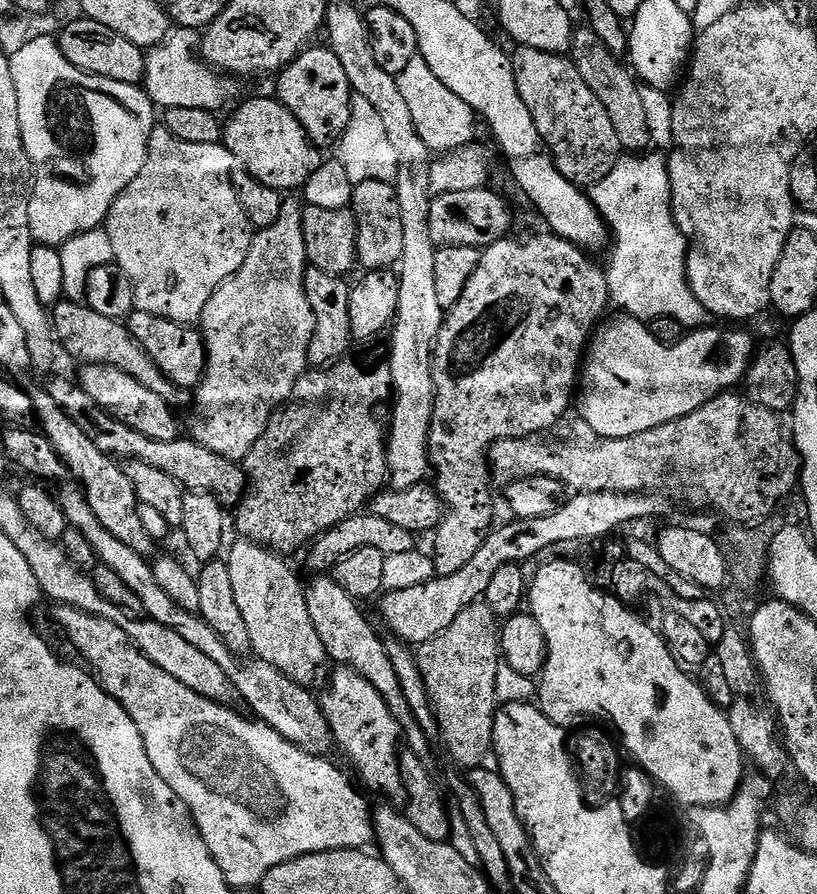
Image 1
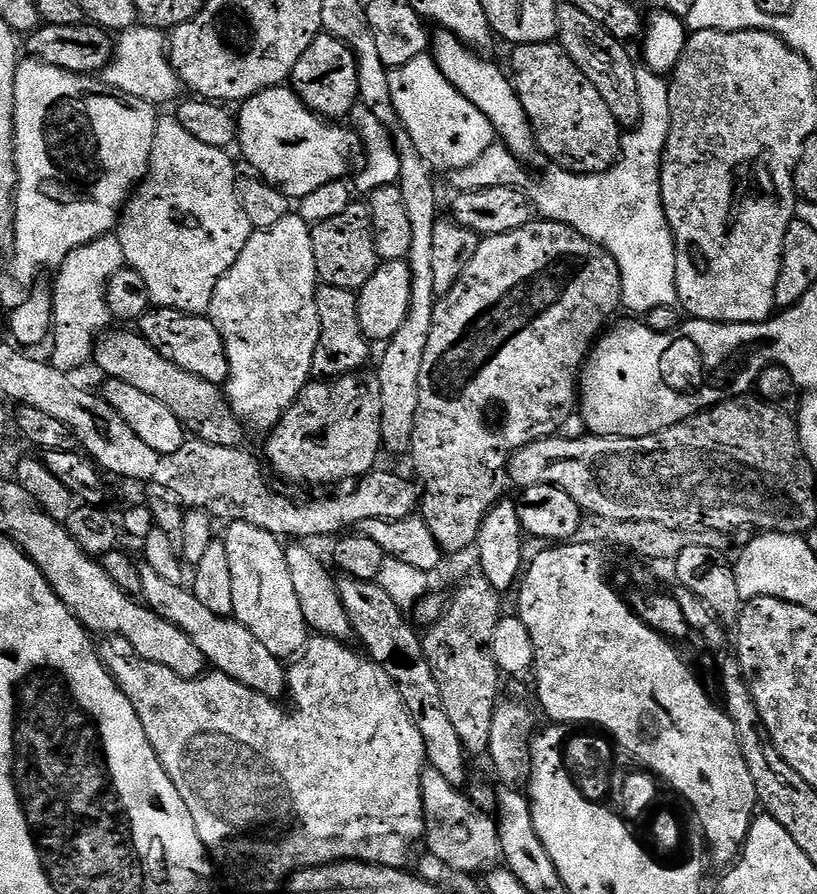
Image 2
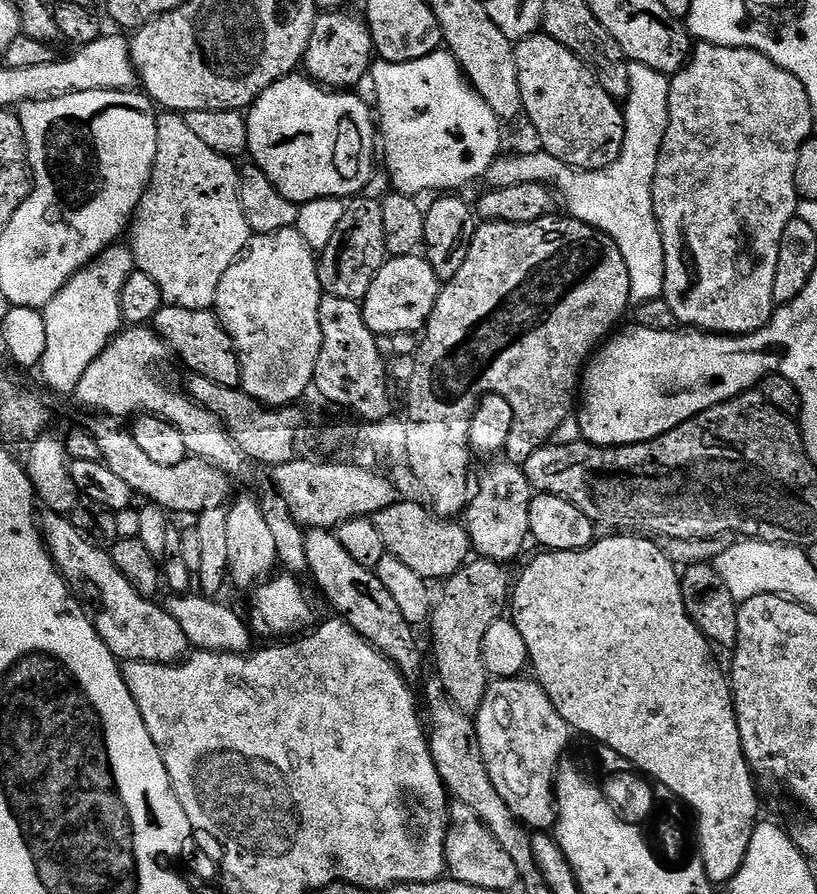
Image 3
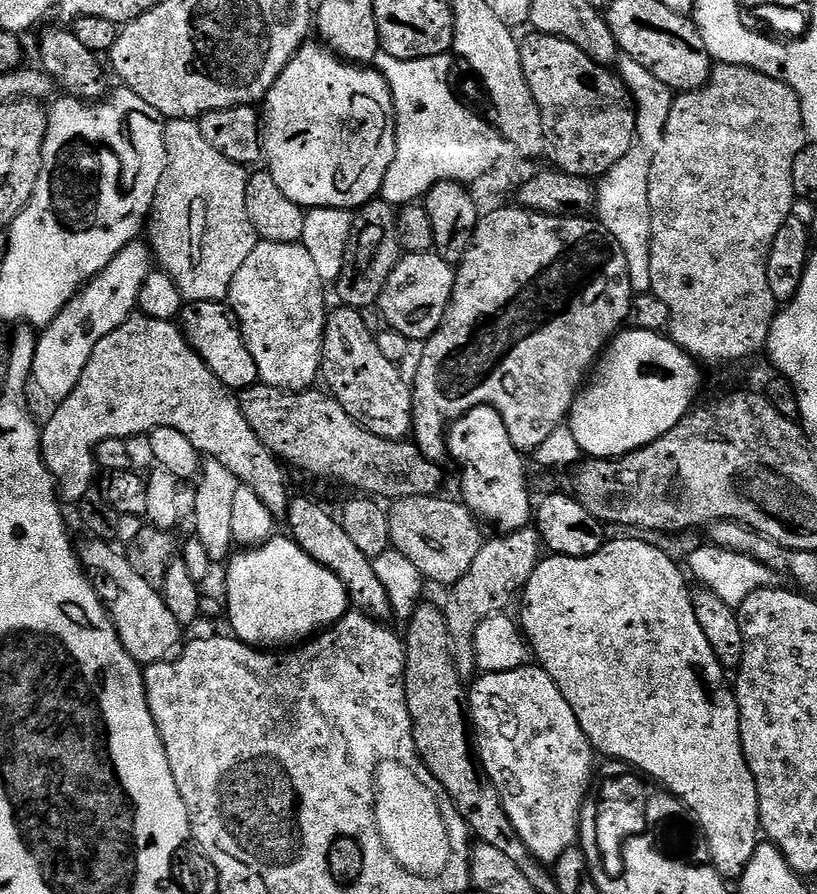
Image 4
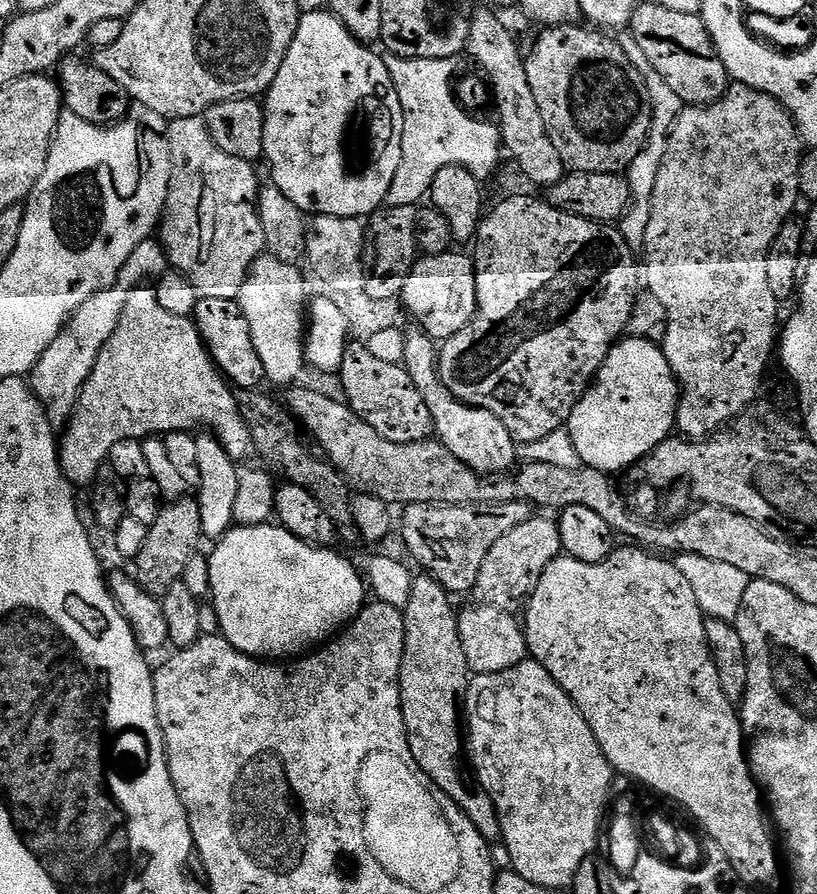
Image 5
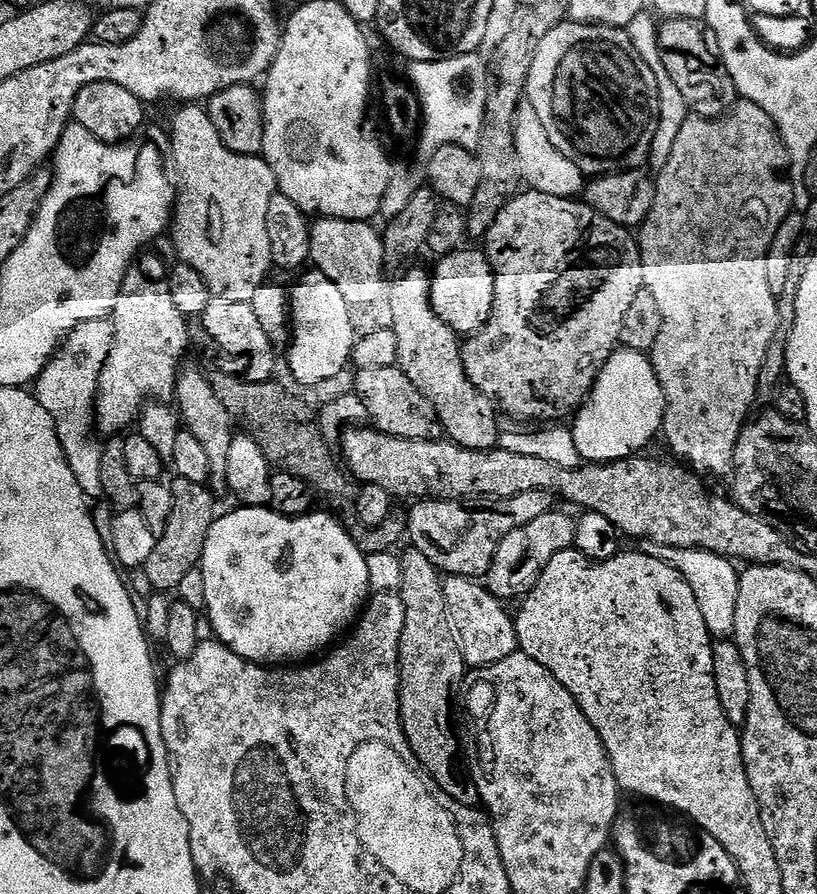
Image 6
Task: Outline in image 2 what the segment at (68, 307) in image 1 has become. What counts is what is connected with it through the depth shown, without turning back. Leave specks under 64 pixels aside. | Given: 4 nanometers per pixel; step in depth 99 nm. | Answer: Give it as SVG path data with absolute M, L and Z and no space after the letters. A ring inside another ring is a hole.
M109 330L96 341L94 364L97 364L105 372L105 377L126 382L126 386L134 386L137 390L143 390L145 394L150 394L150 398L158 398L158 402L170 406L174 418L178 418L178 422L184 424L185 433L191 434L197 440L205 440L211 444L230 446L231 448L239 448L245 443L245 425L241 424L240 419L234 414L234 410L228 405L228 397L221 385L206 382L206 378L198 378L198 374L190 374L186 370L182 370L182 366L174 366L174 362L162 358L162 354L158 354L158 350L154 350L154 346L150 346L150 342L146 342L146 338L141 336L139 331L116 331Z

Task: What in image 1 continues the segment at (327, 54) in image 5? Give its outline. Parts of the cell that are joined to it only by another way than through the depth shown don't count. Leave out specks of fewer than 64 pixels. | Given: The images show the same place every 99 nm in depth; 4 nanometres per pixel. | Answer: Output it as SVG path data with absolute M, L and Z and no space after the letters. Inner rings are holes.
M260 96L257 100L246 101L223 125L222 143L243 171L274 191L288 194L291 188L303 189L316 169L318 152L306 130L302 130L298 118L294 118L279 99L271 99Z

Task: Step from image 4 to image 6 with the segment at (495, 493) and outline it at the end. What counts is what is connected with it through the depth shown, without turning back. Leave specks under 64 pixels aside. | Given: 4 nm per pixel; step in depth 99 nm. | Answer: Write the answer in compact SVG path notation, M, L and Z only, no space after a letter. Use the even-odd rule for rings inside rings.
M411 268L397 275L386 292L386 305L392 315L391 329L398 340L396 364L426 394L442 422L445 437L453 444L474 450L497 447L502 433L501 426L496 425L498 409L489 396L470 382L462 366L461 337L434 314L430 302L431 275L420 268Z

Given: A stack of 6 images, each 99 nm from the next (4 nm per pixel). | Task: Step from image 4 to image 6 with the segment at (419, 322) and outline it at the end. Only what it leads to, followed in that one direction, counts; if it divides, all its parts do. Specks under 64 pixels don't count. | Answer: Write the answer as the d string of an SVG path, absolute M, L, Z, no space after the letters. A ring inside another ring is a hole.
M461 250L448 256L441 256L435 261L436 269L431 269L432 285L430 302L434 314L446 322L461 337L467 338L481 328L490 318L494 306L494 278L488 257L483 251L467 252Z

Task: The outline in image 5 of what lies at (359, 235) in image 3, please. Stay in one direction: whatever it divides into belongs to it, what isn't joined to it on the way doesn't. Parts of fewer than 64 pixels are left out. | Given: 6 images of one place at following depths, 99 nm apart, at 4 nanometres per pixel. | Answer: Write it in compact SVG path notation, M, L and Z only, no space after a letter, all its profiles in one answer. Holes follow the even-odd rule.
M398 206L379 208L366 220L366 268L370 275L366 280L366 292L376 299L395 301L400 293L400 279L408 275L413 264L418 259L416 246L416 213L413 206Z

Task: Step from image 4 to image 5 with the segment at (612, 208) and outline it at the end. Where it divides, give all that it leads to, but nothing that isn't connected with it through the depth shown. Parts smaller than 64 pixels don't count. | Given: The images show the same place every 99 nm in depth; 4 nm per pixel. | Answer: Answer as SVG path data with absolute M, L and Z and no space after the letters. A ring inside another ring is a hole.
M648 74L644 80L644 88L647 103L648 100L652 103L652 108L650 107L651 128L648 131L648 141L638 154L638 158L634 158L634 162L626 169L626 179L628 189L632 192L632 201L628 203L624 216L618 222L618 231L623 234L625 242L634 250L640 250L644 247L646 226L650 226L650 206L654 194L654 182L658 182L658 170L660 165L664 163L668 134L671 132L676 115L682 107L678 94L674 94L674 90L670 90L670 86L666 86L666 82L661 76Z

